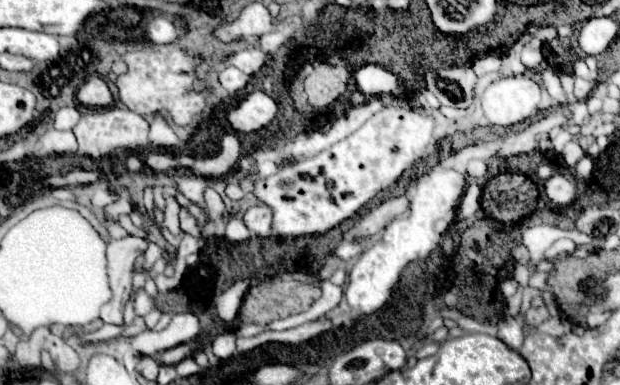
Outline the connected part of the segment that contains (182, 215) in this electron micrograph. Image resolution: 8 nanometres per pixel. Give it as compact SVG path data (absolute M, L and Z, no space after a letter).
M181 207L181 211L179 211L179 221L181 221L181 231L183 231L183 233L193 235L193 237L197 237L197 239L203 237L203 227L201 227L201 223L197 221L195 215L191 215L191 211L189 211L187 207Z

